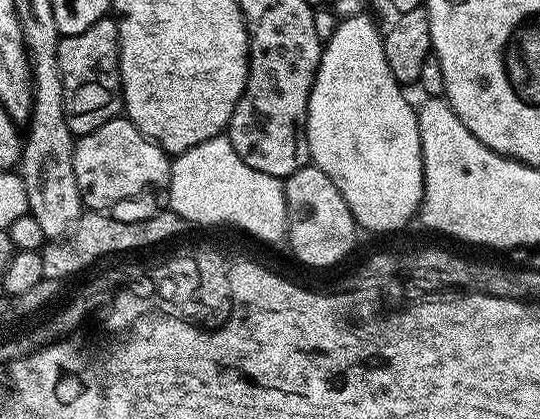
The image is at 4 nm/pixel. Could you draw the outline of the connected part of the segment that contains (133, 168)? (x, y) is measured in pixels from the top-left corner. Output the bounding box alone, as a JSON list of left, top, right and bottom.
[73,118,171,210]

